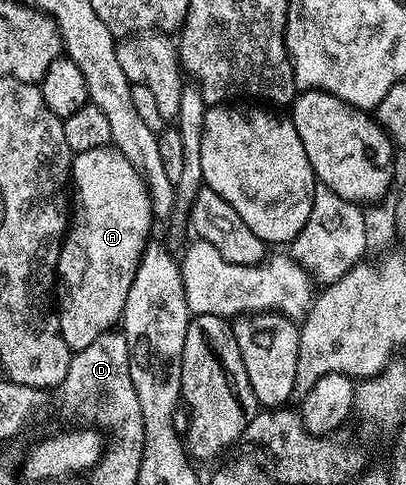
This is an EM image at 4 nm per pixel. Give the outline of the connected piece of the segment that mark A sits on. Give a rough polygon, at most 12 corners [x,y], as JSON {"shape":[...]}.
{"shape":[[114,145],[73,154],[56,269],[75,353],[123,320],[148,186]]}

